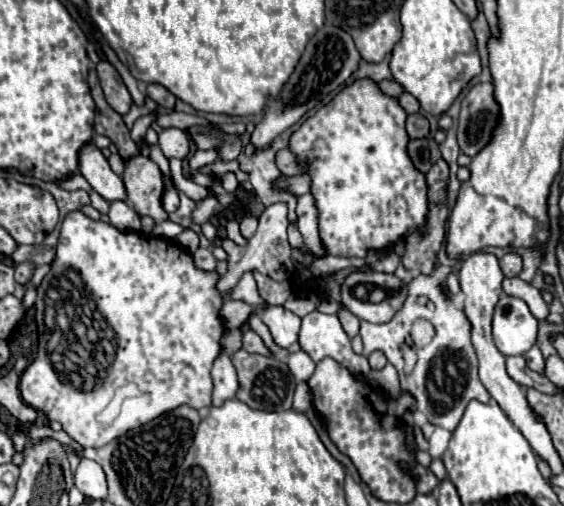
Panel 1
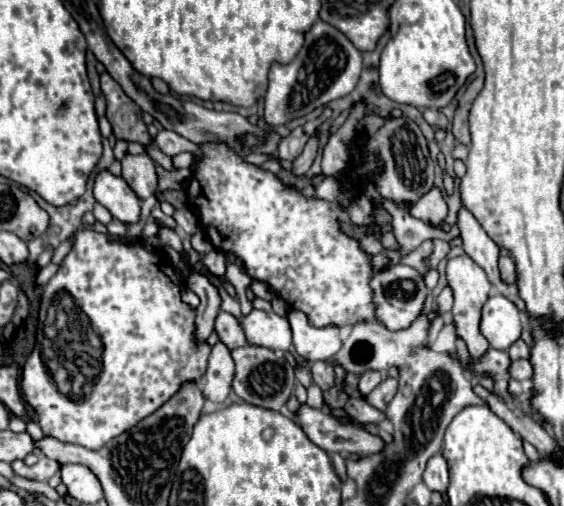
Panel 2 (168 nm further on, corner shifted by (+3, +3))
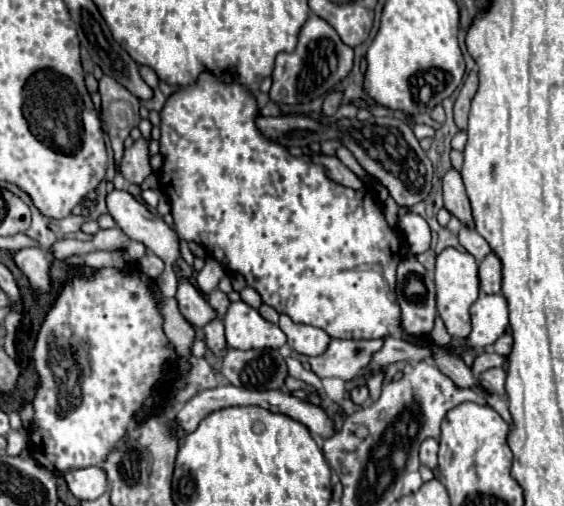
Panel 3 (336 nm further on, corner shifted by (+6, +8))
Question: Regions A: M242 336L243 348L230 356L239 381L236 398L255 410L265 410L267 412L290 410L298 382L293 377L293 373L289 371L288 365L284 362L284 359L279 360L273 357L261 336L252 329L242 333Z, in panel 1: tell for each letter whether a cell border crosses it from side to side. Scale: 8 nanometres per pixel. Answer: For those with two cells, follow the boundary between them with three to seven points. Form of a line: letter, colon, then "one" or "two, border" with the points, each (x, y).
A: two, border (242, 349), (244, 348), (250, 352), (261, 353), (267, 356), (271, 355)

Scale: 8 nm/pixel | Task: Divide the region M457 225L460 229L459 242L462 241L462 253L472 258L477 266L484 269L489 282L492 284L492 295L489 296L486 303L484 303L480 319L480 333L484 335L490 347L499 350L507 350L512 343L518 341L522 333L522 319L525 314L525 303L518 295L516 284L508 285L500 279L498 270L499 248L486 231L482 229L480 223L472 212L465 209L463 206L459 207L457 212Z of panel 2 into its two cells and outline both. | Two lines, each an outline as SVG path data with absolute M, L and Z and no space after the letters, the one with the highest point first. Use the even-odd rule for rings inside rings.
M463 206L459 207L457 212L457 225L460 229L459 242L462 241L462 247L464 247L461 250L462 253L468 255L468 258L472 258L477 266L484 269L489 282L492 284L492 293L508 297L521 311L521 314L525 314L525 303L518 295L516 284L508 285L500 279L498 245L488 237L472 212Z
M492 293L484 303L480 319L480 333L490 347L507 350L522 333L523 314L502 294Z

